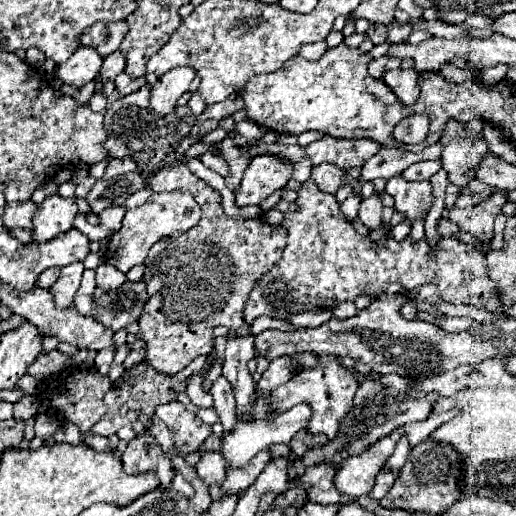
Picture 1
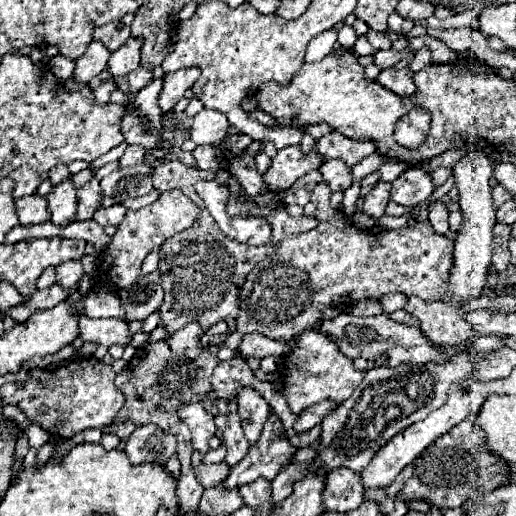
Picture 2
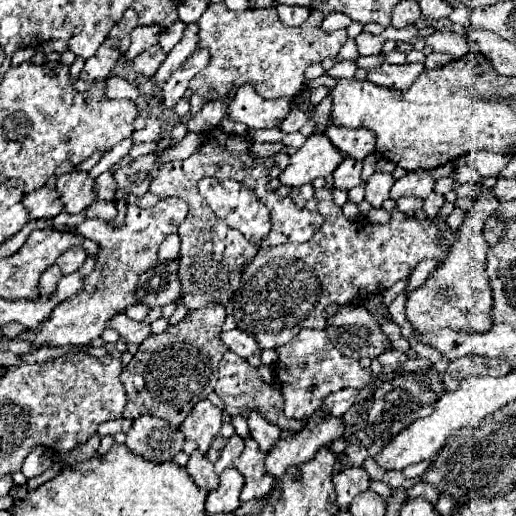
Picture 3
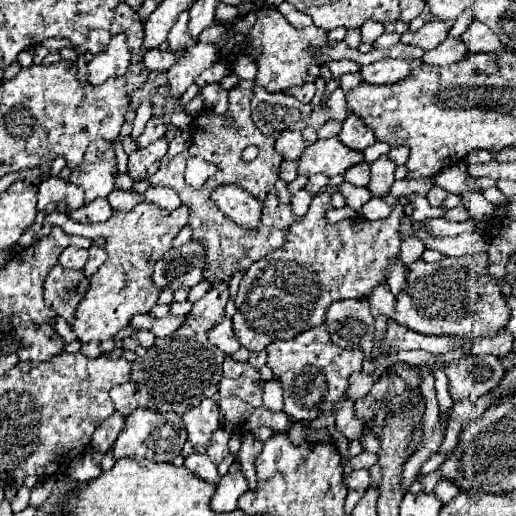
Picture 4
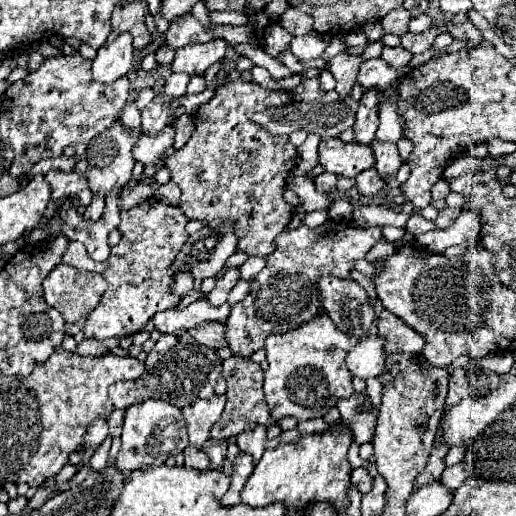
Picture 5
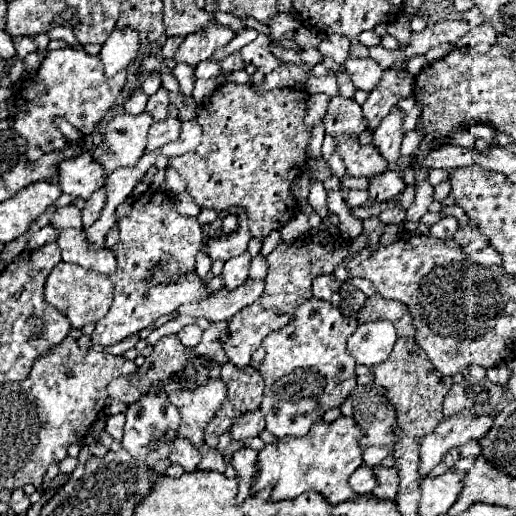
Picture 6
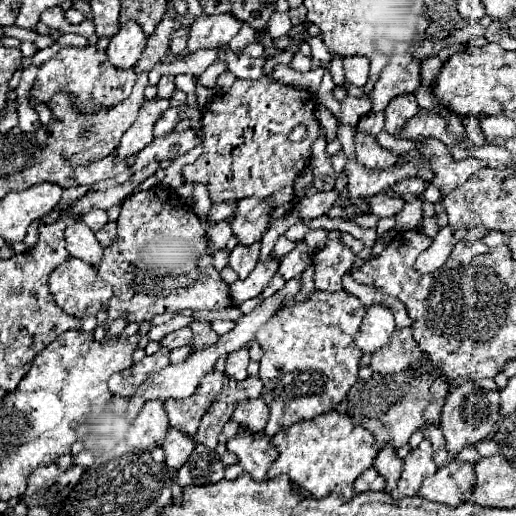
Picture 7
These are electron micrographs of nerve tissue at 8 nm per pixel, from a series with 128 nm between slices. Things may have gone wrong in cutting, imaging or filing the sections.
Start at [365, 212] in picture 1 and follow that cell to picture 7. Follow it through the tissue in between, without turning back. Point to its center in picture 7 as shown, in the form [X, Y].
[401, 110]

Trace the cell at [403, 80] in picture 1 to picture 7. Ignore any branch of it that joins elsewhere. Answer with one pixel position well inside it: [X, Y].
[356, 68]

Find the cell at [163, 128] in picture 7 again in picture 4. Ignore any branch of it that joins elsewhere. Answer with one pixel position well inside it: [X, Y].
[140, 161]

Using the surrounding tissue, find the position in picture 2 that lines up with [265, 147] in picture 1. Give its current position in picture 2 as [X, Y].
[265, 147]

